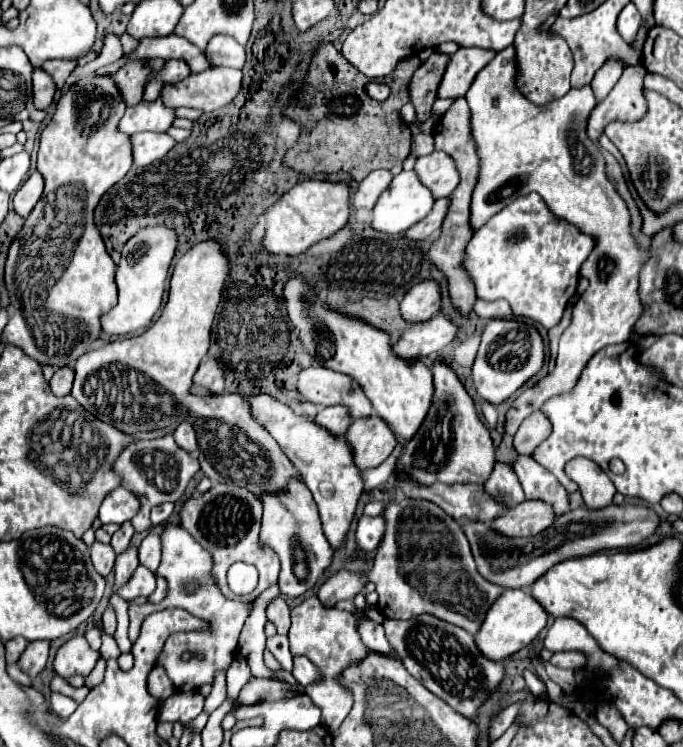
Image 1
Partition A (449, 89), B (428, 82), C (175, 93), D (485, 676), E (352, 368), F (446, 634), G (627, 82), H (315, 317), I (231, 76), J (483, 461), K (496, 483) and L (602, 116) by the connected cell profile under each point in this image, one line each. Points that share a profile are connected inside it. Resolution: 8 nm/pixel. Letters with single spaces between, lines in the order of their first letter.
A
B
C I
D F
E H
G L
J
K

